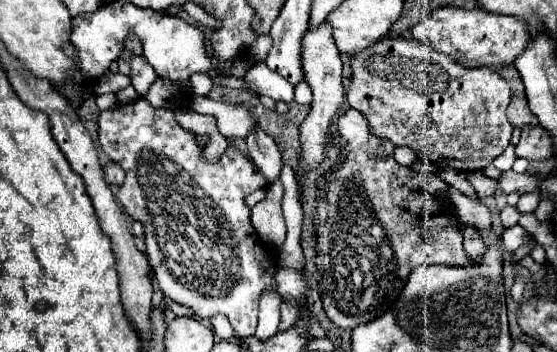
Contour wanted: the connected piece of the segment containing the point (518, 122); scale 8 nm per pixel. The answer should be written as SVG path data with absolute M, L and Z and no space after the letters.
M513 96L509 108L507 108L507 118L513 126L523 128L523 126L535 126L537 118L531 114L529 106L527 106L527 98L525 96Z

